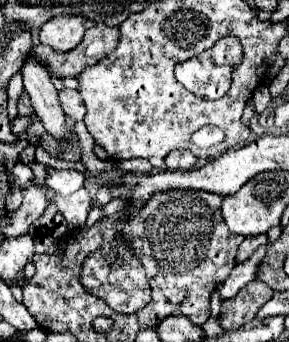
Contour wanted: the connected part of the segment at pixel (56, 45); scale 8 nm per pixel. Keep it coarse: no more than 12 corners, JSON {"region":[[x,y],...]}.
{"region":[[54,16],[40,28],[40,42],[68,52],[94,22]]}

